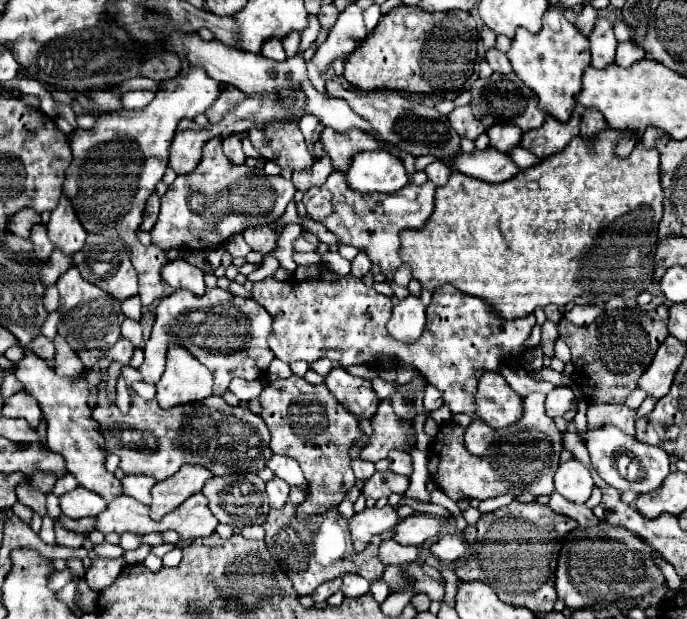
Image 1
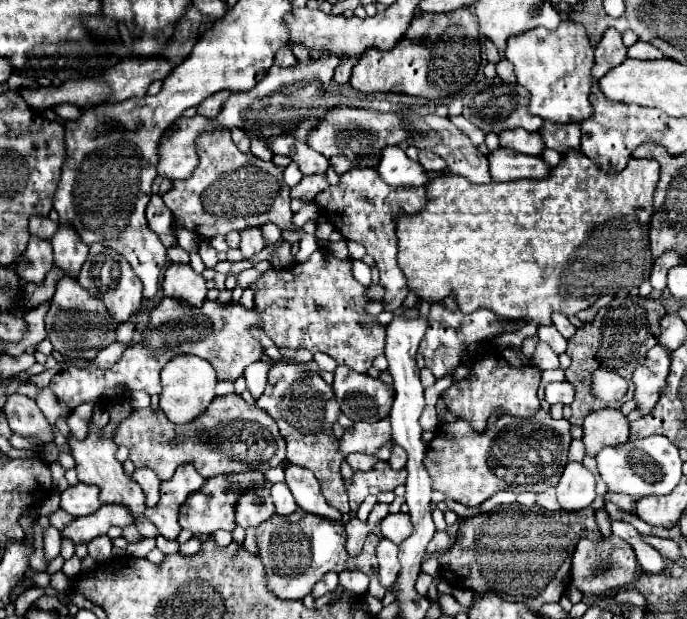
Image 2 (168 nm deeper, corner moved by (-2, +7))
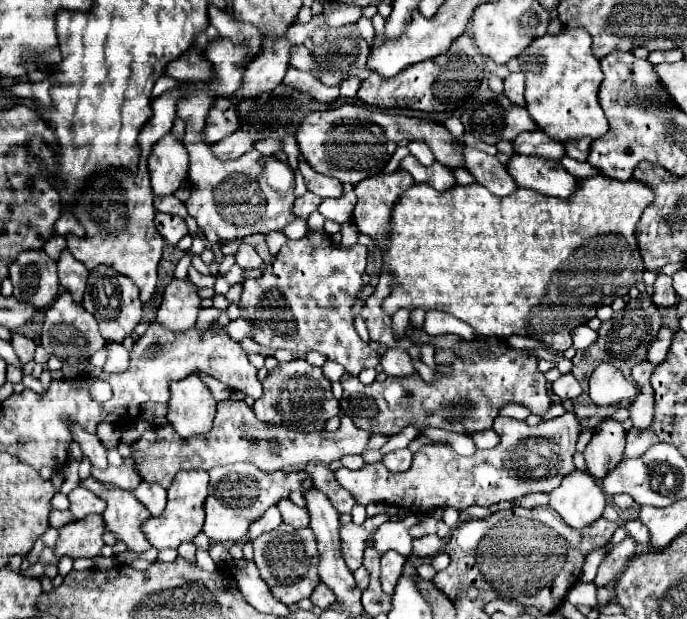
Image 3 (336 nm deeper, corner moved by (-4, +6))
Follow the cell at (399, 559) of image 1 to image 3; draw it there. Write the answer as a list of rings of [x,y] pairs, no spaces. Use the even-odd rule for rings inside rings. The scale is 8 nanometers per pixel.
[[[393,550],[385,552],[381,556],[381,586],[383,586],[383,592],[393,594],[395,582],[401,576],[401,570],[403,570],[403,562],[405,562],[405,558],[401,554],[395,554]]]

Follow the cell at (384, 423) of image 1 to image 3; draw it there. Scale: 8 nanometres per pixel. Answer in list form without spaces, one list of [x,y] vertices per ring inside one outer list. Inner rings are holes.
[[[223,400],[217,404],[217,416],[211,432],[207,436],[179,438],[169,424],[151,426],[143,432],[139,440],[131,444],[131,458],[135,460],[137,472],[147,482],[159,482],[163,488],[169,488],[173,476],[181,470],[201,468],[211,470],[213,466],[225,466],[235,462],[247,462],[259,466],[263,472],[275,472],[285,466],[299,466],[305,462],[333,462],[341,460],[347,454],[363,454],[367,450],[371,434],[359,430],[349,416],[341,418],[341,428],[337,432],[295,432],[285,426],[271,426],[255,418],[253,410],[245,402]]]

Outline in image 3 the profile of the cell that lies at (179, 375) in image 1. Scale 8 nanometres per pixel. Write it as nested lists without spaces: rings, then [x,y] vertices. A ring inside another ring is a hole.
[[[191,374],[179,382],[171,382],[171,398],[167,422],[183,438],[207,434],[215,420],[215,398],[207,384]]]

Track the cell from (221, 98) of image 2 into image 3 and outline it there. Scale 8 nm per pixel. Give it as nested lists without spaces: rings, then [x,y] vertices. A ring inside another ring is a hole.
[[[215,98],[211,110],[207,114],[205,126],[205,142],[219,142],[227,134],[233,134],[239,128],[239,116],[231,98]]]

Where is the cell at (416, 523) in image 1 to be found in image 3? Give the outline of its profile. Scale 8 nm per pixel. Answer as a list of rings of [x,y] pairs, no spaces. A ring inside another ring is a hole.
[[[407,516],[403,520],[389,520],[373,534],[373,546],[383,554],[387,550],[395,550],[403,556],[411,554],[413,538],[409,534],[411,526],[415,526],[415,518]]]

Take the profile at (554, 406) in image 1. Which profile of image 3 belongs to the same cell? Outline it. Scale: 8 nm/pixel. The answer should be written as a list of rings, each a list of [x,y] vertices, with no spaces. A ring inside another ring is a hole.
[[[569,372],[569,374],[563,374],[559,380],[555,380],[553,384],[553,392],[561,398],[561,400],[565,400],[565,398],[569,398],[569,400],[573,400],[573,398],[577,398],[583,390],[581,390],[581,386],[579,386],[579,382],[575,380],[575,376]]]

